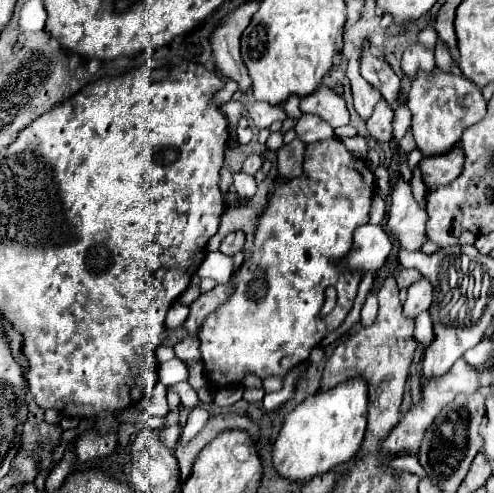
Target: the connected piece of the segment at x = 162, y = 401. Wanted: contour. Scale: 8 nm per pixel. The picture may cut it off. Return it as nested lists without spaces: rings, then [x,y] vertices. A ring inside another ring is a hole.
[[[157,382],[155,388],[143,396],[141,404],[149,414],[163,418],[167,414],[167,388],[161,382]]]

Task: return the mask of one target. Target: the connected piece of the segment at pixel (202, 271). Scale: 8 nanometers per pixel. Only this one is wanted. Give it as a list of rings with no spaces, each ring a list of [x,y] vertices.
[[[207,252],[203,264],[197,270],[197,276],[201,280],[211,278],[217,284],[227,284],[231,280],[231,274],[233,274],[233,262],[229,256],[221,252]]]

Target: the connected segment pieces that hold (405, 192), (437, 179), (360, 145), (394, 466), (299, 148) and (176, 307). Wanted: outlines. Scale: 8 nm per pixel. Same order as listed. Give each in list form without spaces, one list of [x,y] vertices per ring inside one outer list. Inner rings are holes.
[[[397,174],[393,178],[393,192],[389,200],[387,224],[399,248],[419,250],[427,242],[425,222],[427,222],[425,208],[415,202],[411,188]]]
[[[459,144],[441,158],[423,158],[421,162],[423,182],[427,184],[427,188],[447,186],[461,176],[463,164],[465,164],[465,154]]]
[[[363,136],[335,138],[343,142],[343,144],[347,146],[347,150],[349,150],[355,158],[367,158],[367,142],[365,142]]]
[[[397,458],[397,460],[391,460],[391,464],[389,464],[389,470],[393,470],[395,474],[409,472],[409,474],[425,476],[425,474],[423,474],[423,468],[419,466],[419,462],[417,462],[415,458]]]
[[[295,138],[291,144],[285,148],[277,150],[277,160],[279,160],[279,178],[291,178],[301,174],[301,158],[303,158],[305,144]]]
[[[173,304],[171,306],[171,310],[169,310],[169,320],[167,320],[167,326],[171,326],[171,328],[177,328],[177,326],[181,326],[183,324],[183,320],[187,318],[187,308],[185,306],[181,306],[181,304]]]

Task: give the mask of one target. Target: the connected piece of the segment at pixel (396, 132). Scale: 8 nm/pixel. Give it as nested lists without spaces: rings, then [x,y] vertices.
[[[399,104],[395,108],[395,116],[393,116],[393,136],[395,138],[403,138],[409,124],[411,124],[411,114],[409,114],[409,108],[405,104]]]

